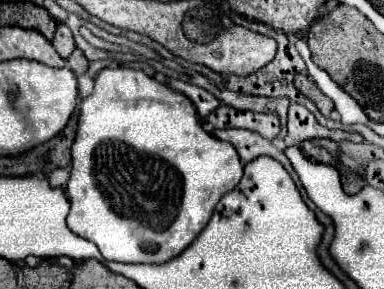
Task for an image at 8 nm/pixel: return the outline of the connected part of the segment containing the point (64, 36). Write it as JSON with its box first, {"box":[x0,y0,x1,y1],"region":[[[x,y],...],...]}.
{"box":[53,24,75,58],"region":[[[57,24],[57,32],[55,32],[55,38],[53,38],[53,46],[59,52],[59,56],[63,56],[63,58],[69,58],[71,52],[75,50],[73,34],[71,34],[71,30],[65,24]]]}

